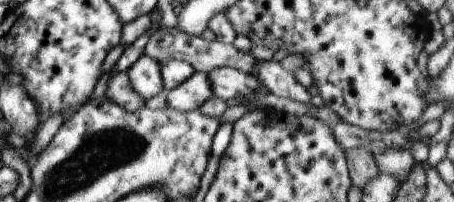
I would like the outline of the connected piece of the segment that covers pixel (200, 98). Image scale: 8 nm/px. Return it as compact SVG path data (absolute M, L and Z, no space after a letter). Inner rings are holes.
M197 71L181 85L165 93L168 107L184 112L197 110L213 96L215 95L209 76Z

